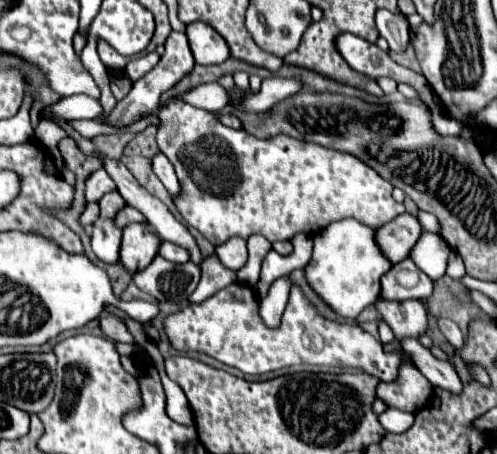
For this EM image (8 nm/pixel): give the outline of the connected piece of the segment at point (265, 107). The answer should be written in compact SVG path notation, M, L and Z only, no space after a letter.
M269 77L269 79L263 79L261 91L249 95L243 101L241 109L247 111L247 113L269 111L277 101L301 91L301 85L303 83L297 77Z

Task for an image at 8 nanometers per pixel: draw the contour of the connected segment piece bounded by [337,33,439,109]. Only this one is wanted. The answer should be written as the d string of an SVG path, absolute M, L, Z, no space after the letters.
M343 33L337 39L337 49L355 71L369 75L371 79L391 77L397 83L411 85L417 91L419 101L423 105L427 105L429 109L433 109L439 103L437 95L433 95L433 89L429 87L429 81L421 73L415 73L411 69L397 65L389 57L389 53L379 49L375 43L369 43L369 41L361 39L357 35L351 35L351 33Z

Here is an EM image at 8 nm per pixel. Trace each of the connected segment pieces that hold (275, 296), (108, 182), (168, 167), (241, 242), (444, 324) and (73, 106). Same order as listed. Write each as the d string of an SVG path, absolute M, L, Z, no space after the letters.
M283 275L269 285L267 295L261 299L261 317L267 327L279 327L281 315L289 299L289 287L291 287L289 275Z
M97 169L89 179L87 179L87 201L99 201L105 193L113 191L115 183L113 179L103 171Z
M157 153L157 155L151 159L151 167L153 167L153 173L159 177L159 181L165 185L165 189L171 193L171 197L177 197L179 191L181 191L181 185L179 185L179 181L177 181L175 169L173 169L173 165L169 163L169 159L165 159L165 155Z
M241 237L227 239L223 245L216 247L215 251L220 262L231 271L239 271L247 261L247 247L245 247L245 239Z
M437 319L437 323L439 323L439 329L441 329L441 333L445 335L445 339L453 345L453 347L463 347L463 333L461 333L461 329L451 321L451 319Z
M71 95L71 97L61 99L55 105L45 107L43 115L45 117L57 115L67 121L73 121L73 119L91 119L93 121L103 115L103 107L101 107L99 99L93 99L89 95Z

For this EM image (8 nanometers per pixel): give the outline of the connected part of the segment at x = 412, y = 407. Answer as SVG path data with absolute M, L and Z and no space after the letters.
M409 361L401 363L399 377L393 383L381 383L377 387L377 395L387 401L389 407L397 407L401 411L417 413L433 395L433 385L417 371L417 367Z

